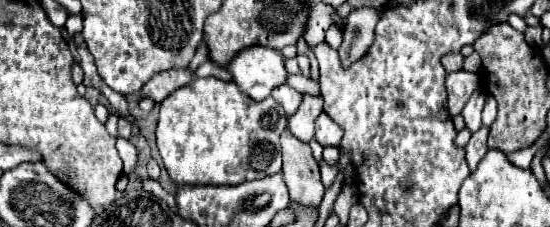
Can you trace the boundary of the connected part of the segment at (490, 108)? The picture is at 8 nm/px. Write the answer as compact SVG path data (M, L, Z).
M487 96L485 108L483 108L483 126L491 126L497 116L497 102L493 96Z

